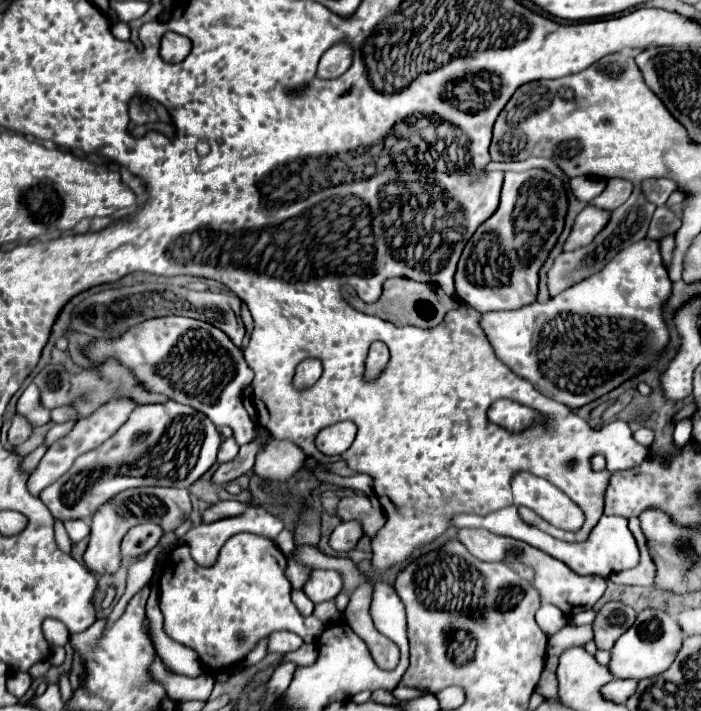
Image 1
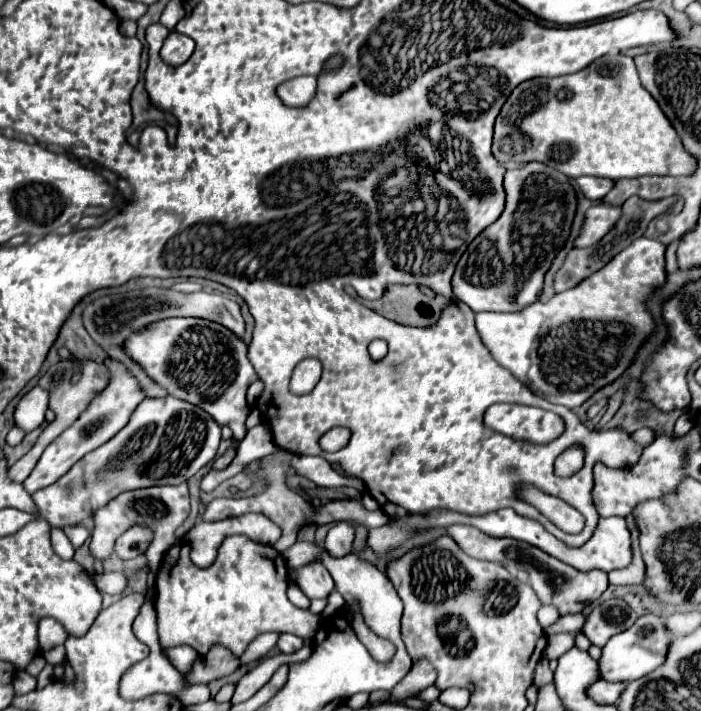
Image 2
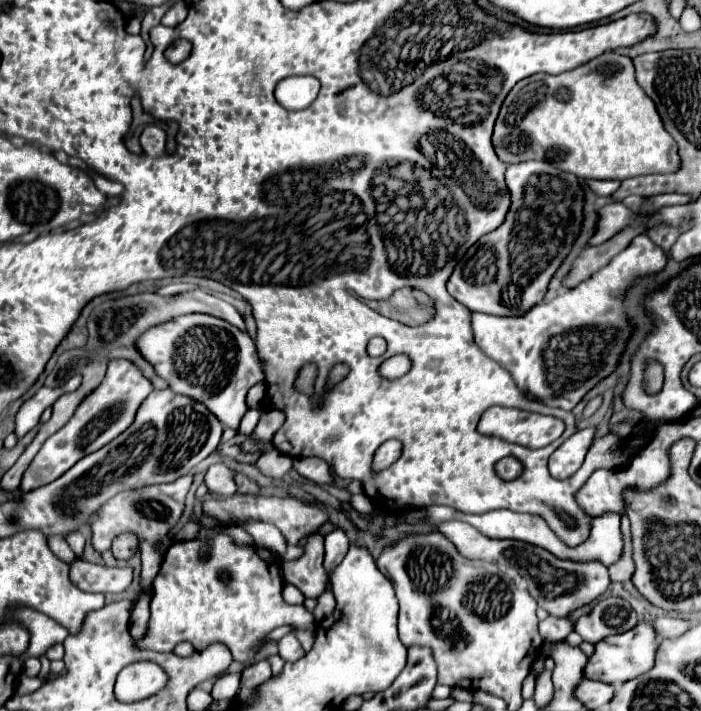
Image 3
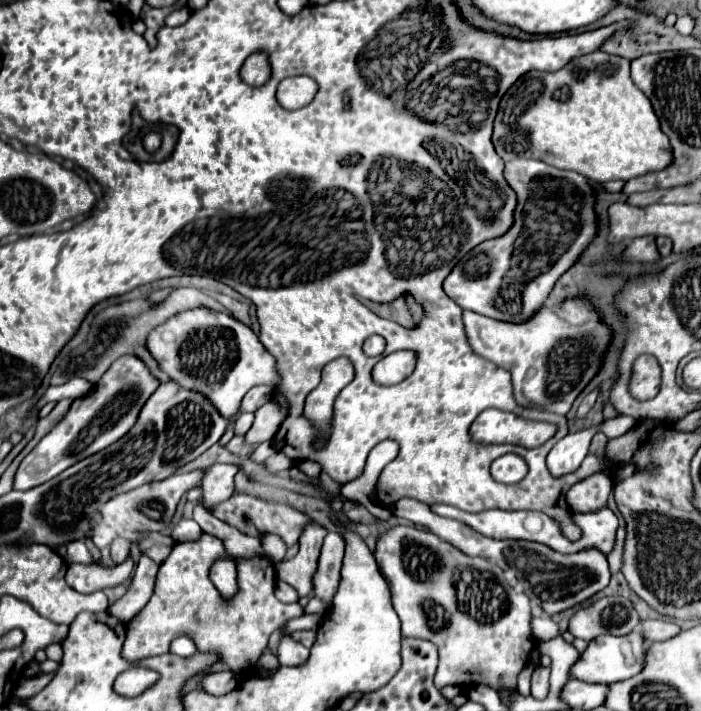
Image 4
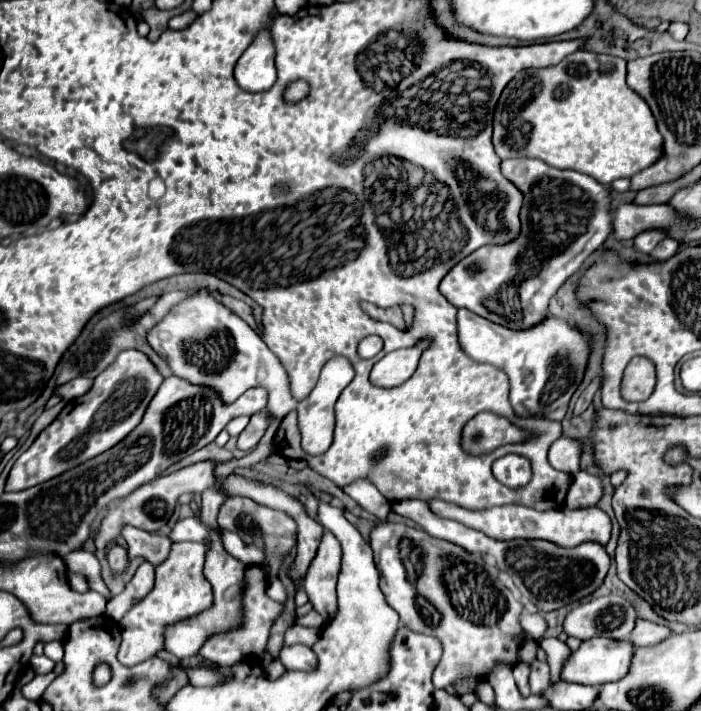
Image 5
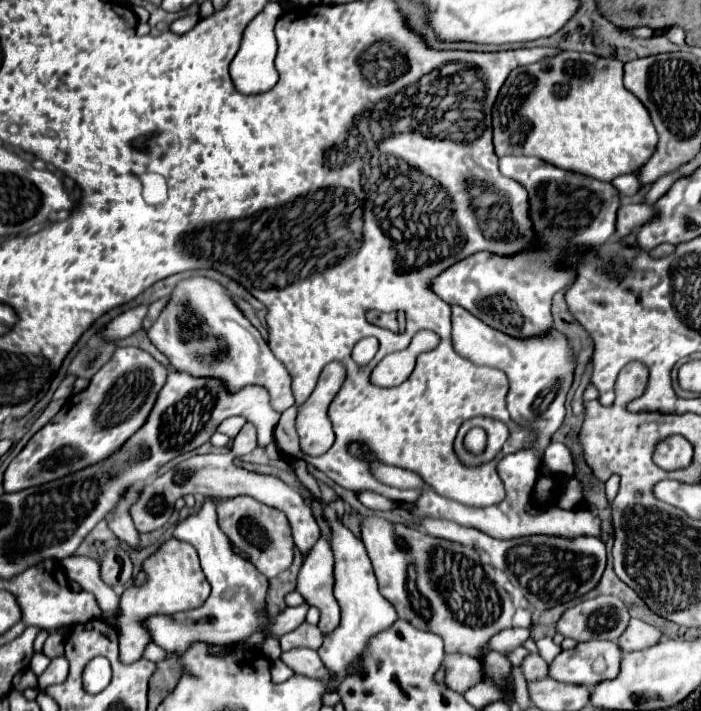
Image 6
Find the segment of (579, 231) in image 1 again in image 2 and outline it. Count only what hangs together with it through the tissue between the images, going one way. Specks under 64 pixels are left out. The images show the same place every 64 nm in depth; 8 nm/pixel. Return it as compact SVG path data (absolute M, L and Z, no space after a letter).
M610 204L592 206L586 212L586 222L584 222L580 238L576 240L576 246L586 248L600 242L602 236L606 236L616 226L620 216L622 216L622 208L618 206L610 206Z

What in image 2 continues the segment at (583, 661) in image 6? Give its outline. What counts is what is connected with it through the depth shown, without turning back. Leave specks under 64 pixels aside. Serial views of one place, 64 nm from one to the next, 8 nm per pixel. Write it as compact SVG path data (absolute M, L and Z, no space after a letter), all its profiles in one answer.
M640 616L632 628L626 632L620 632L608 640L602 648L602 656L598 660L600 664L600 678L608 682L630 682L636 678L642 678L656 670L666 656L666 648L670 644L670 636L666 634L664 620L660 616Z

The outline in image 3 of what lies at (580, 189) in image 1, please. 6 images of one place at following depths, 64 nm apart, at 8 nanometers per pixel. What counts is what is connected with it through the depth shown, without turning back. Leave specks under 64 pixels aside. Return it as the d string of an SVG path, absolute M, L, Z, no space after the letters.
M588 180L588 186L600 196L610 196L616 192L620 182L618 180Z

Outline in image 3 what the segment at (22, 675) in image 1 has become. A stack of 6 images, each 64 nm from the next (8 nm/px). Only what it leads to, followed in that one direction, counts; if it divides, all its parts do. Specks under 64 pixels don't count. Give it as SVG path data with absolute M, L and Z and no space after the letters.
M20 676L18 686L16 686L16 694L32 694L34 690L38 690L44 684L44 680L30 680L28 676Z

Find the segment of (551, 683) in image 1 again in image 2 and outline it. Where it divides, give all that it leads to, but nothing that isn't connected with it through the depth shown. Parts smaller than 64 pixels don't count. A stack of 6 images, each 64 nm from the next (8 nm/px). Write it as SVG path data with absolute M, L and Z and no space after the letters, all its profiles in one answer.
M542 658L540 664L536 664L534 684L536 684L536 686L542 686L542 684L548 684L548 682L552 682L552 670L548 668L548 660Z

